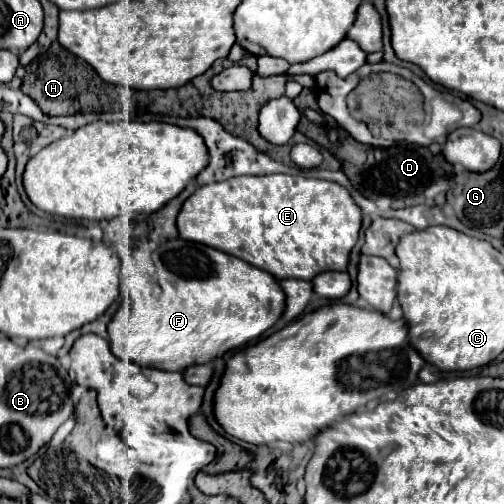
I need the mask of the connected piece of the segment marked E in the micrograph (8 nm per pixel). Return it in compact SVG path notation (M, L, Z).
M288 174L236 176L224 182L212 182L196 188L196 192L182 204L176 224L180 238L220 248L222 252L228 252L248 264L254 264L256 268L272 274L278 280L312 280L312 276L328 270L346 272L348 254L358 242L362 212L352 200L350 192L336 182Z

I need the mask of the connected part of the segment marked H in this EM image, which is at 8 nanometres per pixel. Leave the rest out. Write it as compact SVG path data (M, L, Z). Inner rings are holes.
M52 42L50 48L42 54L42 58L38 56L38 58L34 58L34 60L26 66L26 76L22 78L22 88L20 88L20 90L22 90L26 96L30 96L30 98L40 106L40 110L42 110L44 114L48 114L48 116L64 116L64 114L71 114L68 116L72 116L72 114L91 113L92 110L96 110L96 112L93 113L102 114L102 116L106 114L107 120L99 120L102 122L131 121L129 116L128 119L124 119L126 118L124 116L128 114L130 92L136 90L136 88L126 88L126 86L122 86L122 84L106 84L106 82L102 84L102 81L104 82L104 80L98 78L98 74L94 72L94 68L92 68L90 64L86 64L84 60L72 56L72 54L70 54L66 48L62 48L58 42Z

